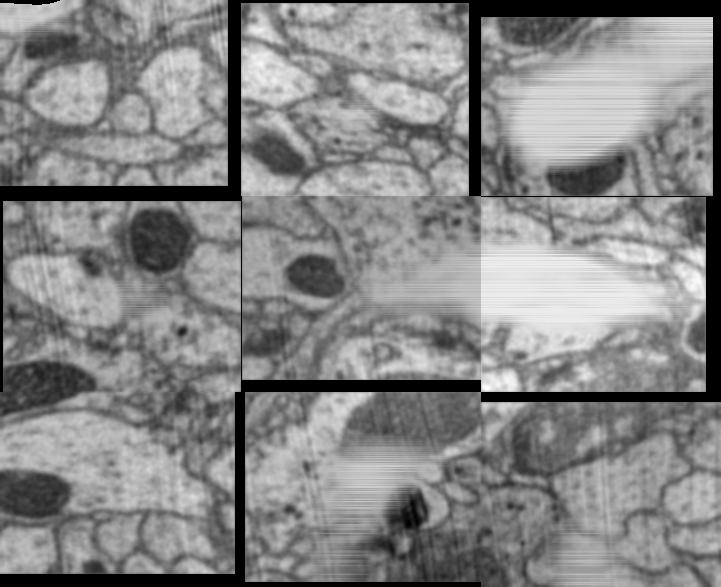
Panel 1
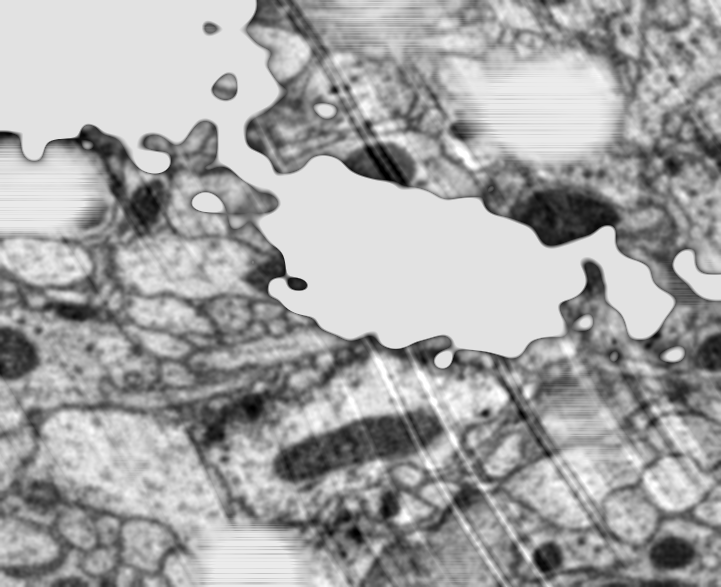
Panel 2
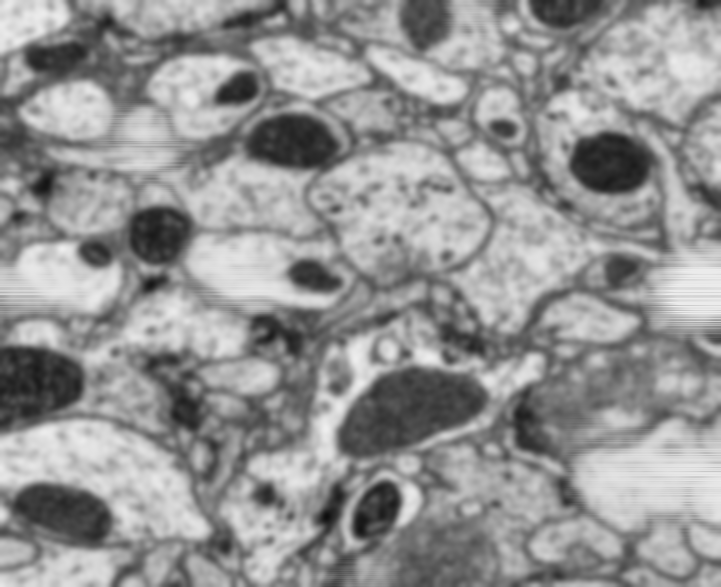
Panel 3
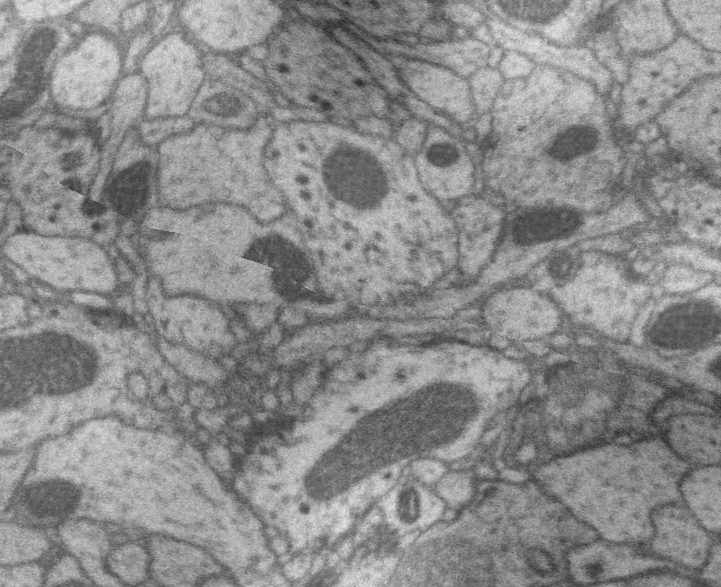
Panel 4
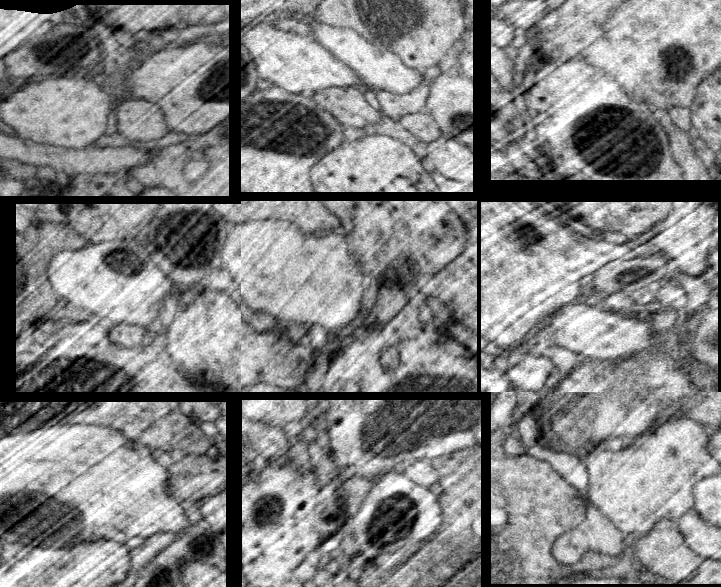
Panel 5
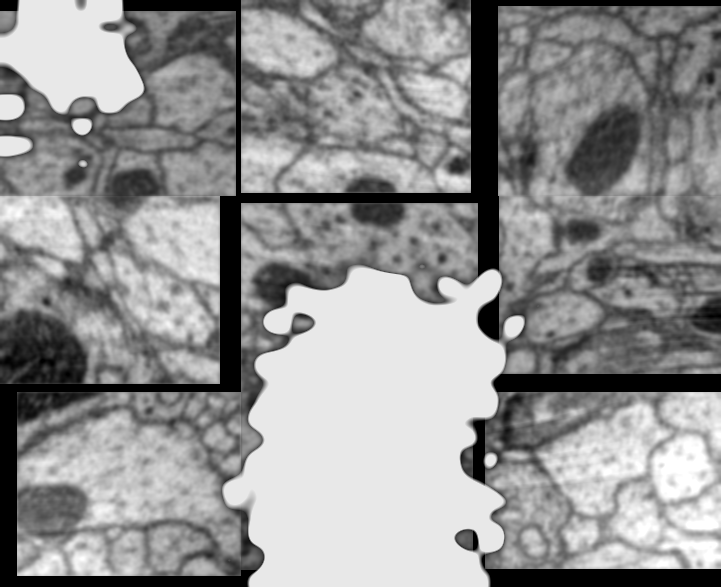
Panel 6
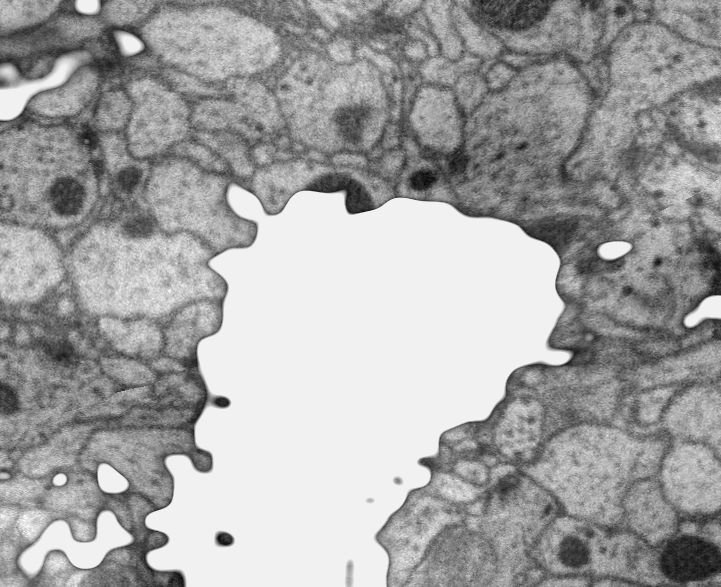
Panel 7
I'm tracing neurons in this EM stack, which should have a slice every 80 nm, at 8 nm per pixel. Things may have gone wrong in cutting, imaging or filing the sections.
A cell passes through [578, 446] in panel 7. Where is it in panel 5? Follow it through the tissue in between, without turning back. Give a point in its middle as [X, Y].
[630, 490]

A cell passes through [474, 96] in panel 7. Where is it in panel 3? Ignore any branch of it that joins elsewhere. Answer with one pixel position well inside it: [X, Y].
[498, 116]

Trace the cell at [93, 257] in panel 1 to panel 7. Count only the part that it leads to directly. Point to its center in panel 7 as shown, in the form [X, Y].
[17, 263]

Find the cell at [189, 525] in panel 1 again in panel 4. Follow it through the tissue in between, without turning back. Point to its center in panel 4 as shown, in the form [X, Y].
[178, 561]

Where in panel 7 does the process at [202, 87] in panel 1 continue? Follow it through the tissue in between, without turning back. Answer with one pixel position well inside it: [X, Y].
[157, 124]

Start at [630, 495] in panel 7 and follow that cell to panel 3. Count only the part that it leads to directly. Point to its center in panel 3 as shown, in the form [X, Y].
[666, 548]

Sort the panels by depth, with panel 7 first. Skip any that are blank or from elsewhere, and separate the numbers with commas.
7, 2, 4, 6, 1, 3, 5

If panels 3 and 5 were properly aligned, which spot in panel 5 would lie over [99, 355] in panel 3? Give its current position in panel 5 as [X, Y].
[144, 364]

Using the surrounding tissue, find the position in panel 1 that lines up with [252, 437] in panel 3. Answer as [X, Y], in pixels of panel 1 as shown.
[264, 428]

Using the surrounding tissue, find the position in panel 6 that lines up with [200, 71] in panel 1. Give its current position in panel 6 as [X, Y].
[228, 69]

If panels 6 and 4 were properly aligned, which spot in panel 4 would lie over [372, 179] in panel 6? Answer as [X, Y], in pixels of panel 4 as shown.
[355, 161]

